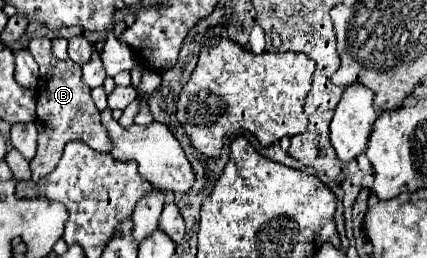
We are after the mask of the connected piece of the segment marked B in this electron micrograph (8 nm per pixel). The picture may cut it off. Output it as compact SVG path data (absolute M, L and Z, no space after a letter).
M31 38L29 52L33 54L35 62L41 68L39 84L37 84L37 130L39 130L39 150L37 156L31 160L33 180L45 178L57 166L63 148L71 140L81 140L93 150L109 152L109 138L105 136L105 128L99 122L99 110L91 100L91 90L81 82L81 66L73 64L73 60L57 60L51 52L49 38Z

